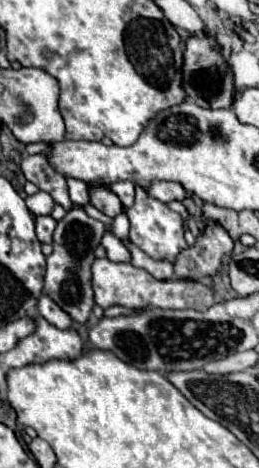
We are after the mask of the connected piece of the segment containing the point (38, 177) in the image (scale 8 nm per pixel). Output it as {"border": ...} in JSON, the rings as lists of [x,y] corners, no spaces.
{"border":[[[44,154],[24,156],[22,172],[26,180],[34,182],[40,190],[48,192],[54,198],[54,202],[62,204],[66,210],[72,208],[72,200],[68,196],[68,186],[66,186],[66,176],[62,176],[60,172],[54,172],[54,168],[50,168],[50,162],[46,160]]]}

